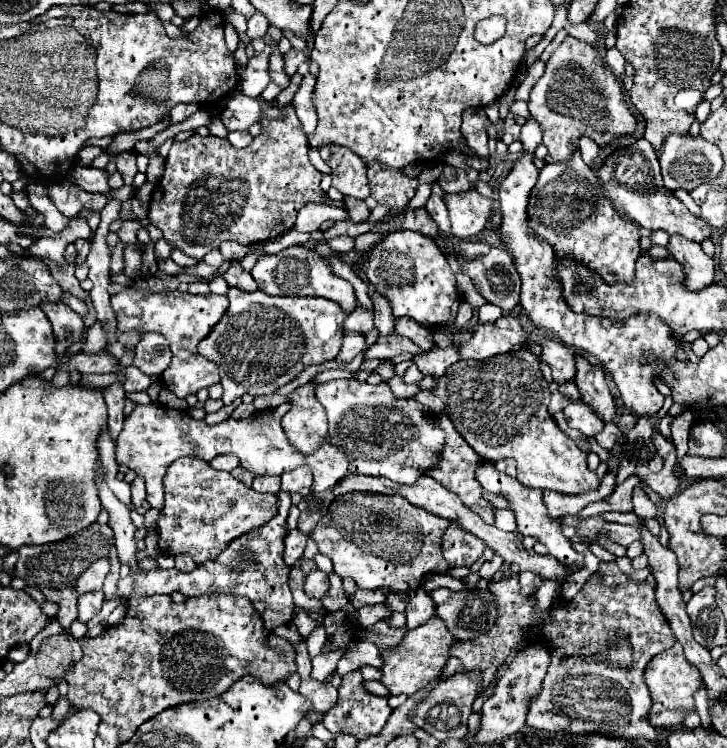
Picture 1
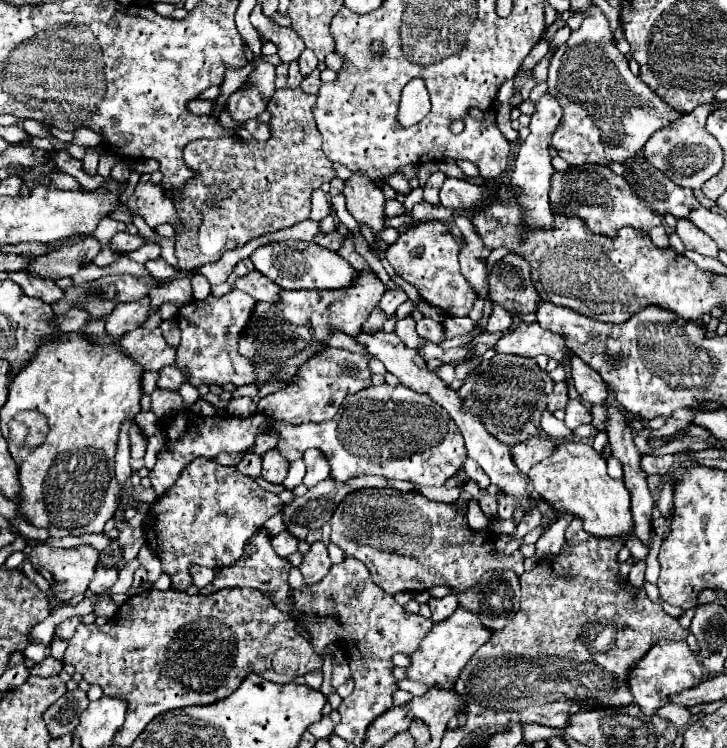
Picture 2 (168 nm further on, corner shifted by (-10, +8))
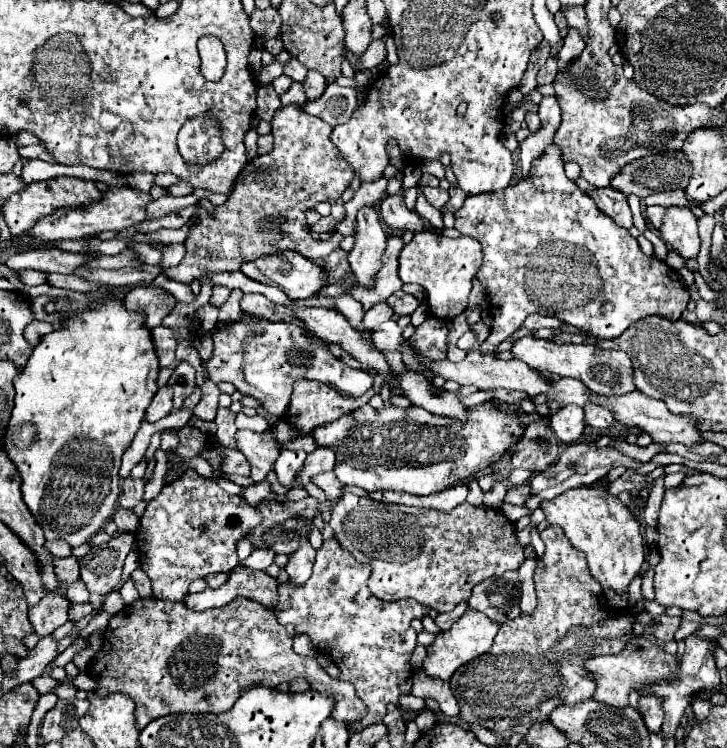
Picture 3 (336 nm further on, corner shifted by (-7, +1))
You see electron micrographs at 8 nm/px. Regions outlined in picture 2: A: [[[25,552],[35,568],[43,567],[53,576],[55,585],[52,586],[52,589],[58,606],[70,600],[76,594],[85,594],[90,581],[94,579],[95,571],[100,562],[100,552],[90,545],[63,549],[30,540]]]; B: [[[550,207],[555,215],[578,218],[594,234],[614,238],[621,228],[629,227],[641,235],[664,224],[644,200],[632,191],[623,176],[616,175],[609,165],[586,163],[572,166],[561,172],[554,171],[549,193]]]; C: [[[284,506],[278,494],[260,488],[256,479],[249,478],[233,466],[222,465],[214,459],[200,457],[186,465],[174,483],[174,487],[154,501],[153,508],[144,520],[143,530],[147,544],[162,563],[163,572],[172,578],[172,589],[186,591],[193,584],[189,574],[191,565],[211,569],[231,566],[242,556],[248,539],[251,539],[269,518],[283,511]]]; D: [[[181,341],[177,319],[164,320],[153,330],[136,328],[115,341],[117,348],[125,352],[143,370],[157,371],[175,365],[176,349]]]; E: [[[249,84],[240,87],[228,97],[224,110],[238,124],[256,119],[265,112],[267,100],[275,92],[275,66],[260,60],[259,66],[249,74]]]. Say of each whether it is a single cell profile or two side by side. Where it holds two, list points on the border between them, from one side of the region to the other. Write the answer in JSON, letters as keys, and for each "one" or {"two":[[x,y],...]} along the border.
{"A":"one","B":"one","C":"one","D":{"two":[[159,326],[162,337],[175,349]]},"E":"one"}

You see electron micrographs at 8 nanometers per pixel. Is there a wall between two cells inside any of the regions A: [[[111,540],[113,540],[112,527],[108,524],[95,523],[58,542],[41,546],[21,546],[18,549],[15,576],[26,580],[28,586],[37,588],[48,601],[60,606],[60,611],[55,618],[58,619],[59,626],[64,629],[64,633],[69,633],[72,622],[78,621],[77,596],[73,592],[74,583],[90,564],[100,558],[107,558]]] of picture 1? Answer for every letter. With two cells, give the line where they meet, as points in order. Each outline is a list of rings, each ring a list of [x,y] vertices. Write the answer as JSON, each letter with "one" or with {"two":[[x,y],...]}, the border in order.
{"A":"one"}

